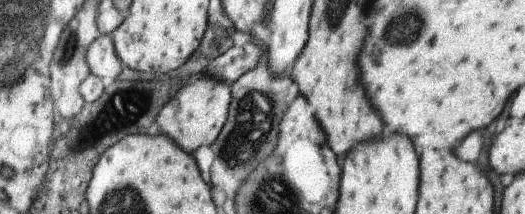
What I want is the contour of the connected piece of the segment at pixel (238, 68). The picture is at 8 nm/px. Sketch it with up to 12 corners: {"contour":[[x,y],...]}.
{"contour":[[249,39],[203,72],[229,84],[263,62],[268,50]]}

